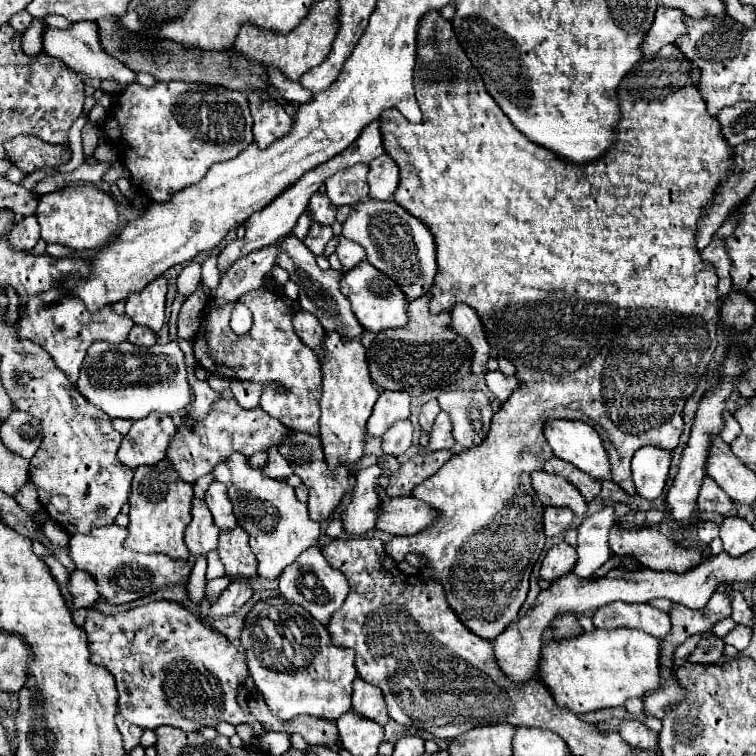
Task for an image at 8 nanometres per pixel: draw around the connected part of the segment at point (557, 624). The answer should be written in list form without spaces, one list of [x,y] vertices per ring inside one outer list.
[[[558,615],[558,619],[554,619],[554,623],[550,623],[550,627],[554,631],[554,639],[572,637],[572,635],[578,635],[584,631],[580,627],[576,615]]]

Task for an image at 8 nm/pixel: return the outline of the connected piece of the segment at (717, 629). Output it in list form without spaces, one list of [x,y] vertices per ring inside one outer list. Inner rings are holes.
[[[731,617],[719,621],[712,629],[713,633],[717,635],[718,638],[722,638],[732,631],[736,626],[736,623]]]

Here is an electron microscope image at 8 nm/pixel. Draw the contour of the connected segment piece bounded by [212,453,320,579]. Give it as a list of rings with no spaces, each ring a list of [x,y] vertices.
[[[232,453],[222,459],[212,469],[214,481],[226,485],[230,501],[234,505],[234,515],[238,525],[250,533],[250,547],[258,559],[258,573],[264,579],[278,579],[286,565],[312,545],[318,545],[320,525],[310,519],[306,503],[298,503],[294,487],[266,477],[262,469],[256,469],[248,463],[248,457],[242,453]]]

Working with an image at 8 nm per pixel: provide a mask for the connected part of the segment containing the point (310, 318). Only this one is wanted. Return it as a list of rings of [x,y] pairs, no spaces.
[[[298,311],[294,315],[294,331],[296,335],[312,349],[320,355],[320,345],[322,345],[322,335],[324,335],[324,329],[322,325],[318,323],[318,319],[306,311]]]

